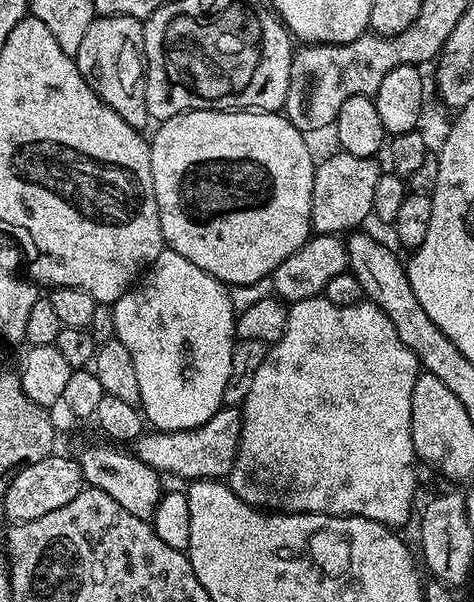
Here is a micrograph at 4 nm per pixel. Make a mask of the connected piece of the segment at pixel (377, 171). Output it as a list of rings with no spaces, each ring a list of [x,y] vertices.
[[[340,150],[334,151],[334,156],[329,156],[325,161],[318,163],[316,165],[314,174],[313,174],[313,193],[311,194],[311,228],[314,233],[317,234],[349,234],[354,230],[360,229],[362,227],[361,223],[365,219],[370,219],[373,216],[373,203],[375,202],[375,182],[379,182],[383,168],[382,165],[379,166],[376,163],[378,162],[373,158],[359,158],[355,154],[347,154]]]

